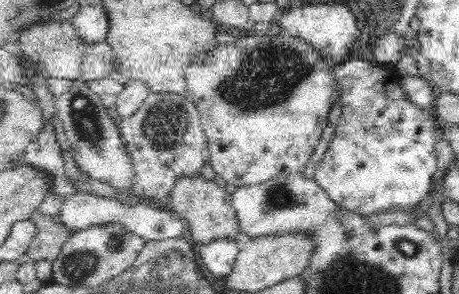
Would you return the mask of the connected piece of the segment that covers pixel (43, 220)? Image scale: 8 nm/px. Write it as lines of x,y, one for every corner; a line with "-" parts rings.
35,211
28,219
37,228
34,240
26,253
29,259
33,262
40,261
41,259
55,261
63,244
70,238
73,232
72,229
63,222
61,214
49,215

